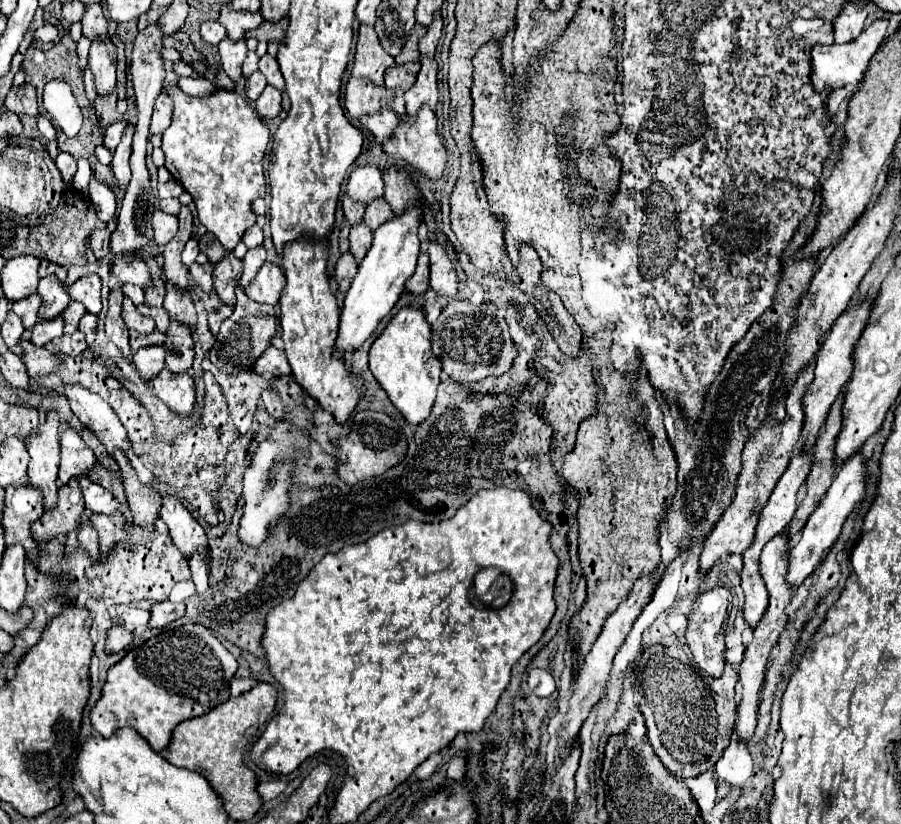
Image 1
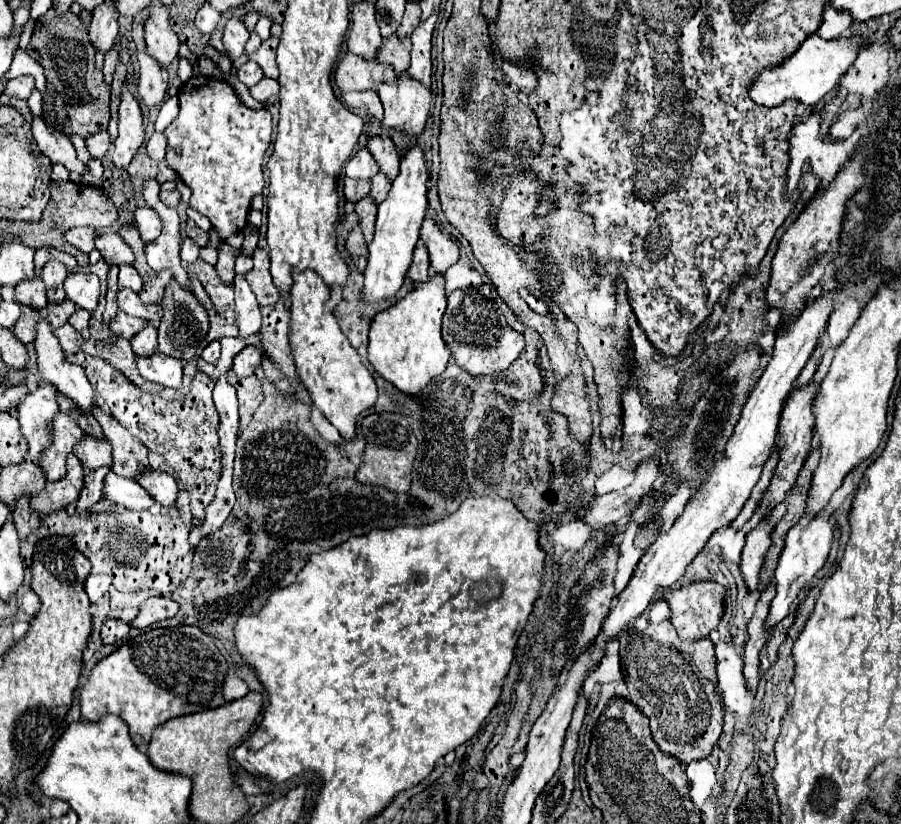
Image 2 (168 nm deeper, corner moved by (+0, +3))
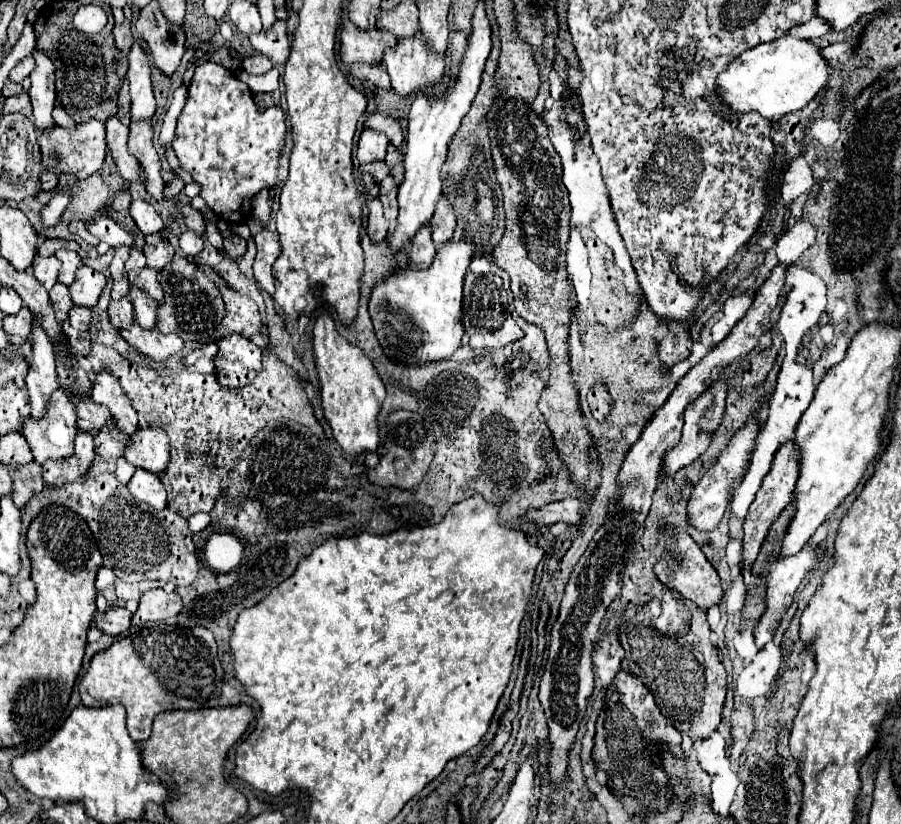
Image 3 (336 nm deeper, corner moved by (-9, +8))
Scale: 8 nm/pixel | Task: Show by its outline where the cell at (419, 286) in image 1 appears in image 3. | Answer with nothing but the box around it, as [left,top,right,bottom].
[409,228,437,268]

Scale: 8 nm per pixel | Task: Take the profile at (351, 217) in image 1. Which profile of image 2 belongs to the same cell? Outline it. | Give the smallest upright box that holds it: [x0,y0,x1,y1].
[344,179,370,203]

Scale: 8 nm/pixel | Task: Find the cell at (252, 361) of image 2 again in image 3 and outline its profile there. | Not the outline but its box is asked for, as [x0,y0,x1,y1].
[213,334,261,388]

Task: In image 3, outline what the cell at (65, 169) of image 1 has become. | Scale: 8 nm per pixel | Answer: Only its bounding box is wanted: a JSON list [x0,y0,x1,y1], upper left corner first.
[39,170,57,192]

